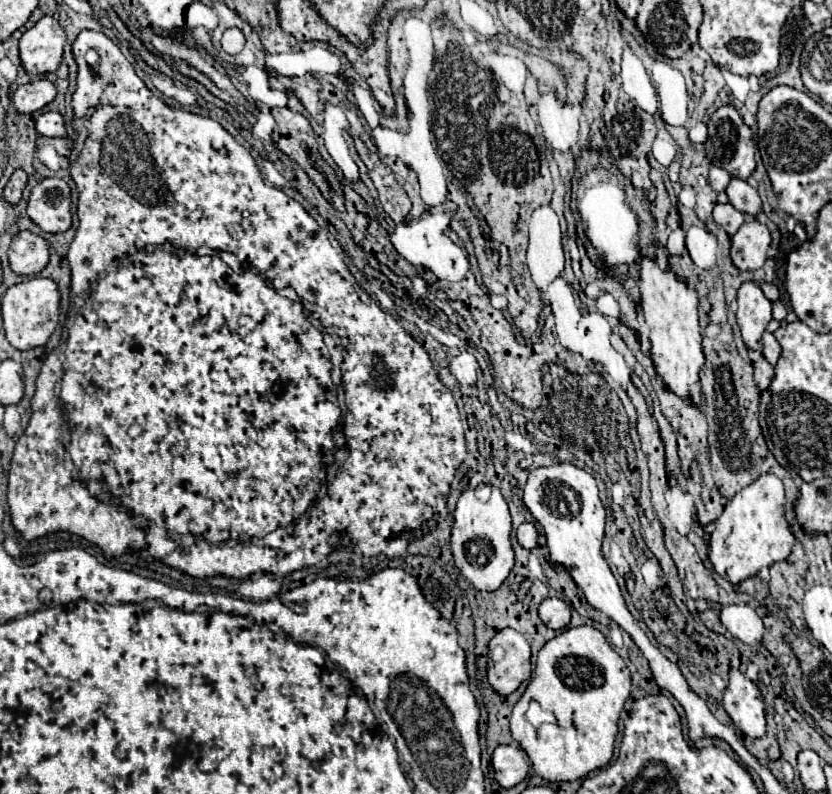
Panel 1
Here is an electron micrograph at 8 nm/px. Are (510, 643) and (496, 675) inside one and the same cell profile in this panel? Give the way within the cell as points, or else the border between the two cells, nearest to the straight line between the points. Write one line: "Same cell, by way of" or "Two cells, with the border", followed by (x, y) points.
Same cell, by way of (497, 672)

